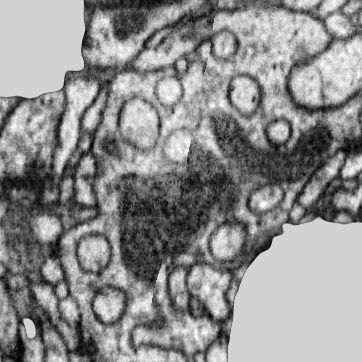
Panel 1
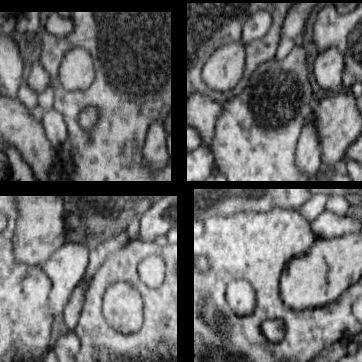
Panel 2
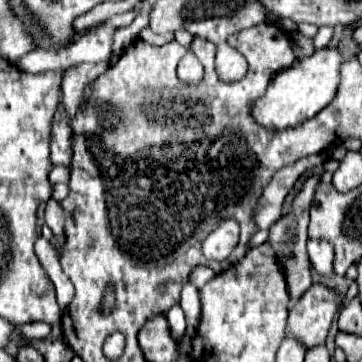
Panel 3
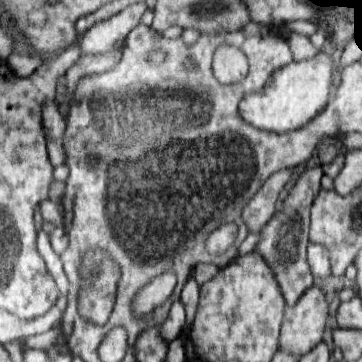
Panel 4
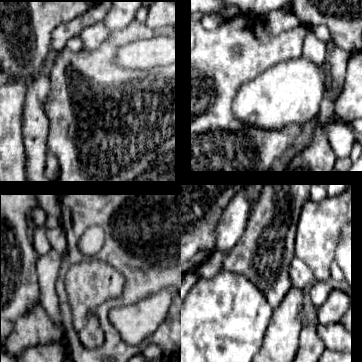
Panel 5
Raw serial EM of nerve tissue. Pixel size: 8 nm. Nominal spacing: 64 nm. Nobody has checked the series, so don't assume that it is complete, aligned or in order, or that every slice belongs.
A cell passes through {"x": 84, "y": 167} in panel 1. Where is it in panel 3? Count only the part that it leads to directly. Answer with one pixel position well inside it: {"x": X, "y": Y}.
{"x": 61, "y": 134}

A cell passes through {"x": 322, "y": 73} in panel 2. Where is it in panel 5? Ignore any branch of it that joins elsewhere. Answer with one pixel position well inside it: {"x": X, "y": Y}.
{"x": 300, "y": 274}

